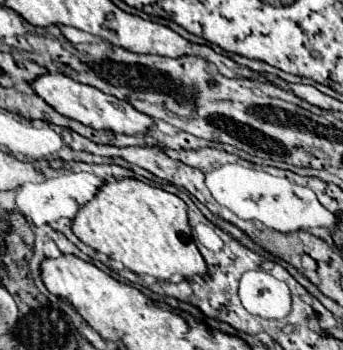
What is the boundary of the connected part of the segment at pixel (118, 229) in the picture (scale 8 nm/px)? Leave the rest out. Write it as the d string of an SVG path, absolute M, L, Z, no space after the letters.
M120 179L102 185L96 197L80 207L72 221L72 231L82 243L110 259L122 261L136 275L152 275L160 281L170 281L174 275L188 279L206 275L206 263L190 233L188 205L180 197L138 179Z

